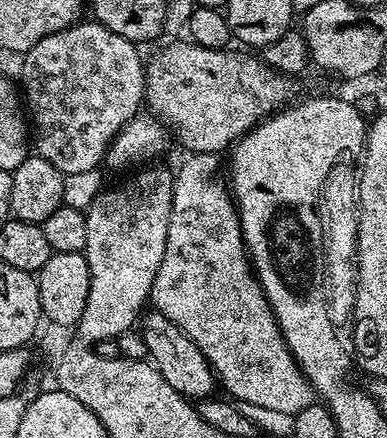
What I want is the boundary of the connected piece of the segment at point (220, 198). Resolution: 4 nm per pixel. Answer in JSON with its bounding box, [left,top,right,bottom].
[150,152,315,417]

